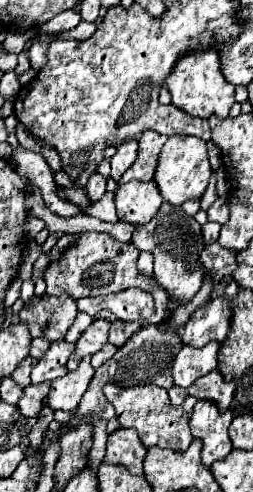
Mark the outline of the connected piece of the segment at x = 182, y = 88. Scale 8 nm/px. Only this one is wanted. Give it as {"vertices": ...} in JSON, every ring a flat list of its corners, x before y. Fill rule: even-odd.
{"vertices":[[214,50,208,52,194,52,184,56,172,70,172,74,166,78,164,86,172,94,172,104,180,108,182,112,196,116,196,118,210,118,212,114,220,120,228,118,230,108,234,106,234,86,224,80,222,68,220,68,220,56]]}

